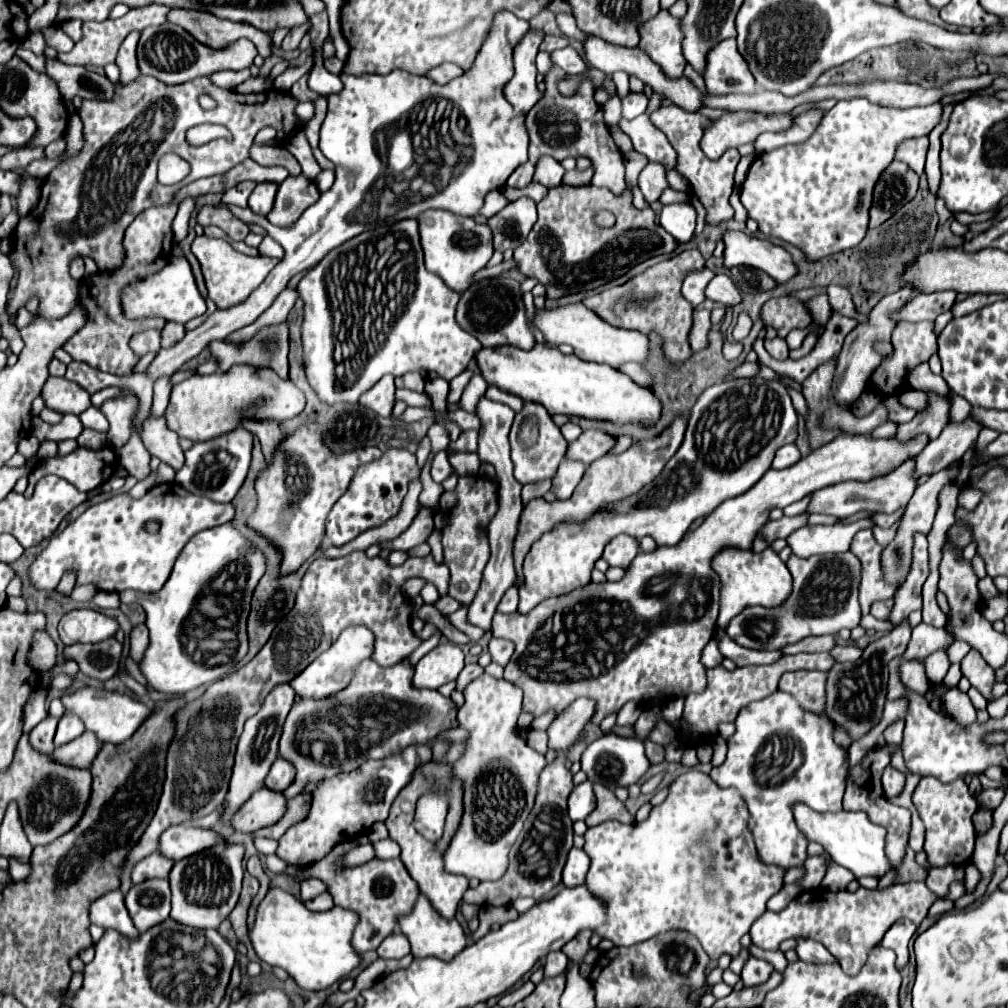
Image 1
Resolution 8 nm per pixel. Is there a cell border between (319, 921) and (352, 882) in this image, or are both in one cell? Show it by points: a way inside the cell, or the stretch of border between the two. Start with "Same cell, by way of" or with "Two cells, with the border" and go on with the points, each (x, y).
Two cells, with the border (335, 905), (347, 908), (358, 915), (359, 920), (354, 928), (351, 943), (354, 950), (361, 955)

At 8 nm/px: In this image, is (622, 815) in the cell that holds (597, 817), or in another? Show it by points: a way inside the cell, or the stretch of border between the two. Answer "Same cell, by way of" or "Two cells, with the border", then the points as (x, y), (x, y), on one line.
Same cell, by way of (609, 815)

